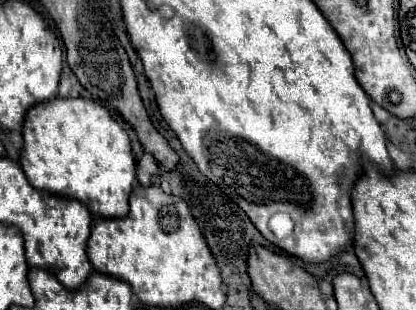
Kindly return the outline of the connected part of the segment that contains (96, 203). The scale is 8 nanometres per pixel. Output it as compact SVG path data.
M56 95L54 99L34 105L30 111L26 111L22 137L24 147L20 153L20 165L36 189L78 199L90 209L94 217L122 217L128 213L128 197L136 185L136 161L130 149L128 133L118 121L112 119L104 105L84 97Z

